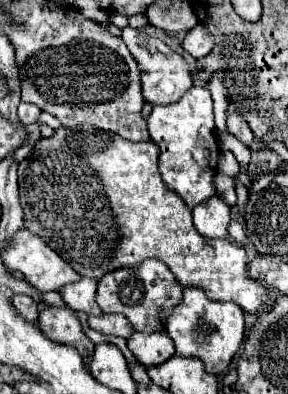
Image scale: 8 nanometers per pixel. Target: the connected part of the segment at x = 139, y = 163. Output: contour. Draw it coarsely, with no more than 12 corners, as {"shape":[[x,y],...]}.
{"shape":[[60,127],[20,163],[24,227],[82,277],[164,261],[256,313],[246,251],[204,239],[158,145]]}

